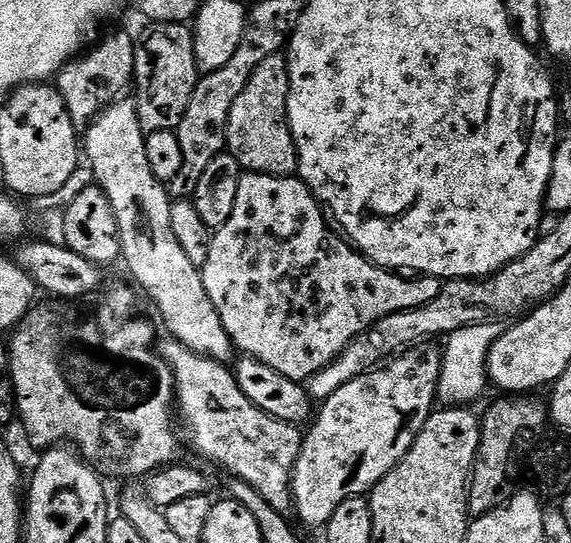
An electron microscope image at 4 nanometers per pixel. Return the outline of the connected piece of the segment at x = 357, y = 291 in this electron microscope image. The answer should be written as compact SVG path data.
M260 172L240 175L233 214L229 214L225 226L214 229L209 258L201 270L209 302L213 302L232 345L242 355L257 358L257 362L273 366L277 374L300 382L310 380L313 374L335 361L357 334L389 314L433 302L444 286L444 281L436 276L408 278L398 271L379 268L346 239L338 240L326 219L323 205L298 175L266 176Z

